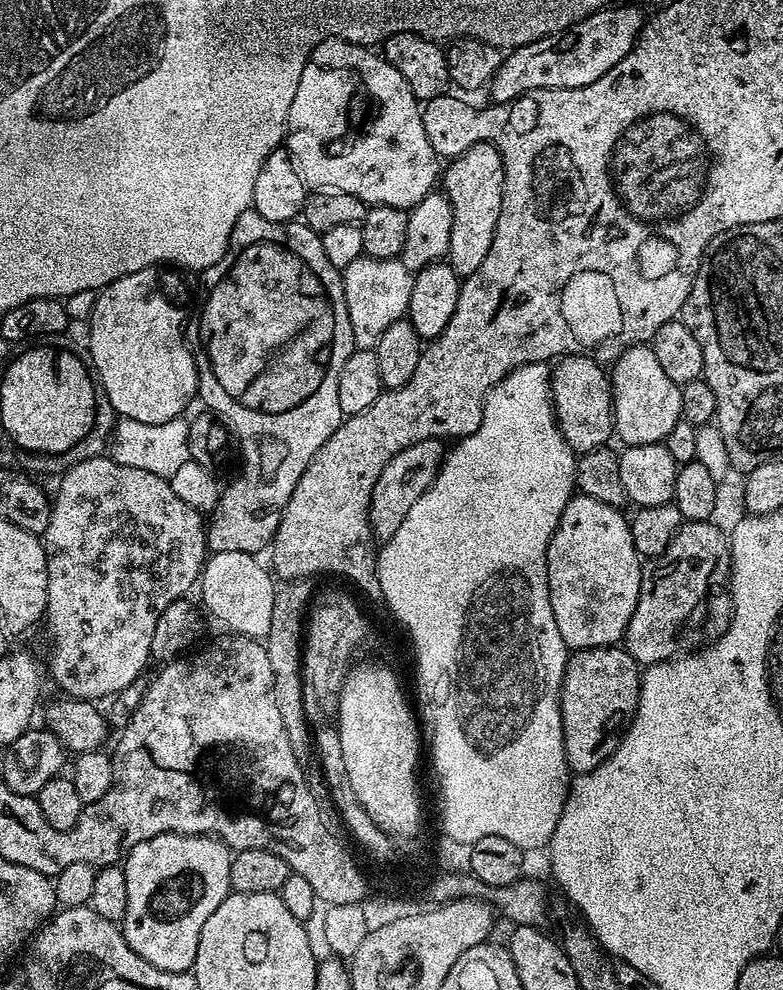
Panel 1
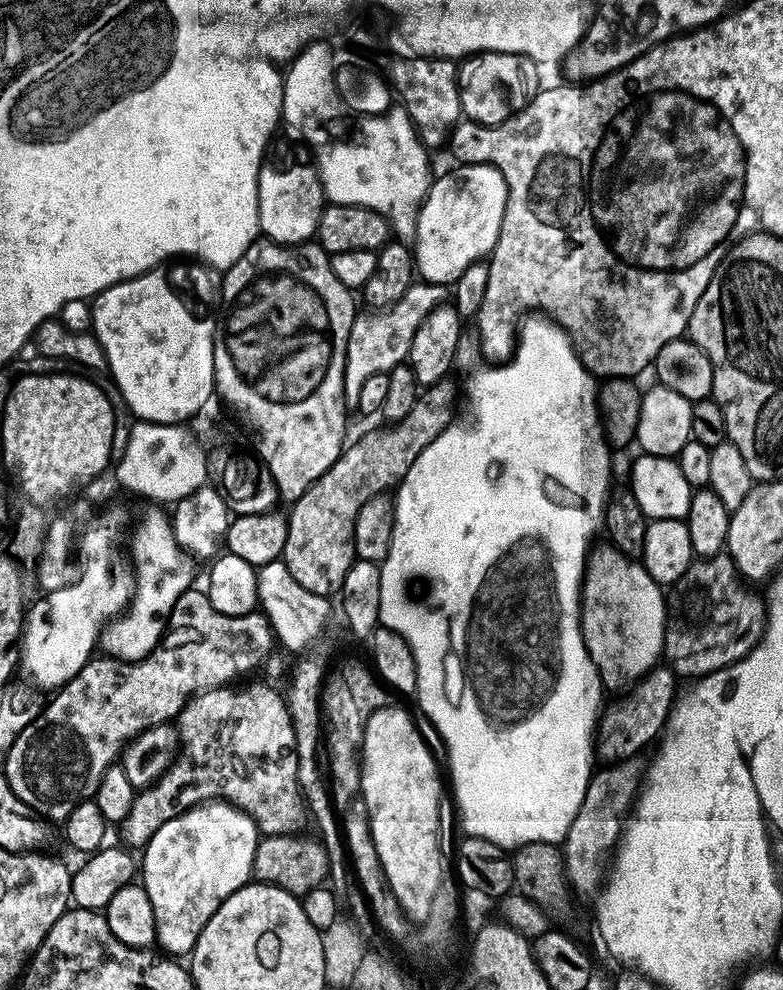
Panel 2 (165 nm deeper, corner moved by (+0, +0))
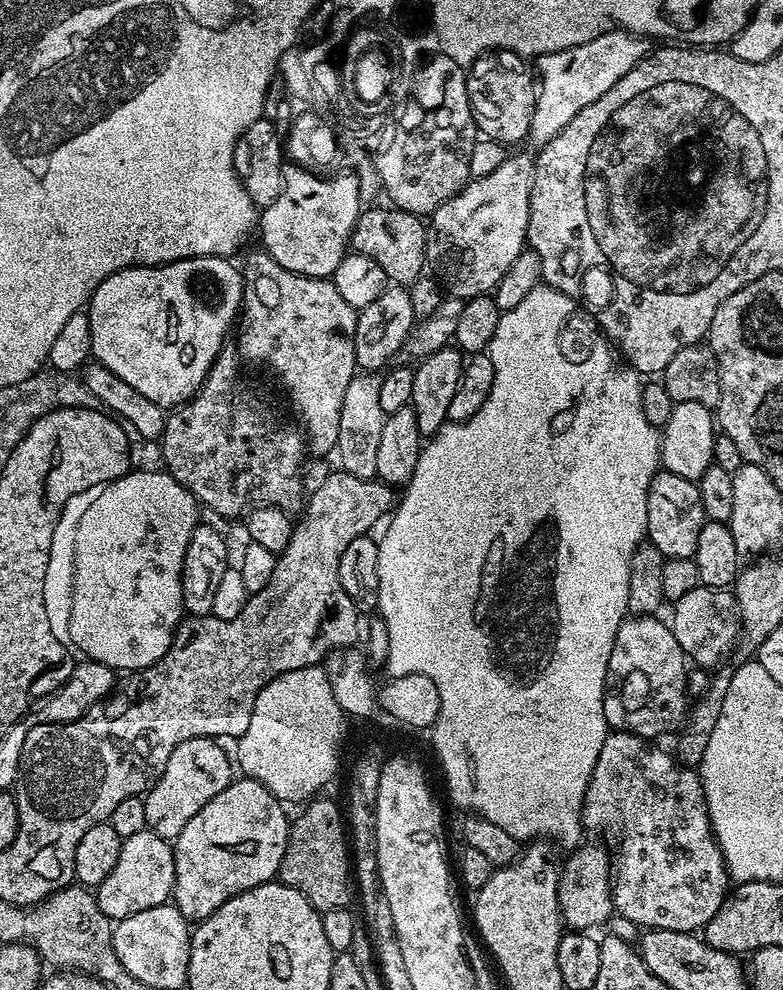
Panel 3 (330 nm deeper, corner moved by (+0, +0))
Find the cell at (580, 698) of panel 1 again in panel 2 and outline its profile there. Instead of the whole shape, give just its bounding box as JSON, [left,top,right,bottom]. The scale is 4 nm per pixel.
[596,666,678,762]

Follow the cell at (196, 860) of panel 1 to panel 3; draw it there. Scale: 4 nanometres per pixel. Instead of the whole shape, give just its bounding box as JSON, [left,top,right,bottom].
[172,778,290,922]

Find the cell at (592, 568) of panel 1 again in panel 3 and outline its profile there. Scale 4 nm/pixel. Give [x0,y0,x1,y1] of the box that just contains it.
[604,615,690,738]

